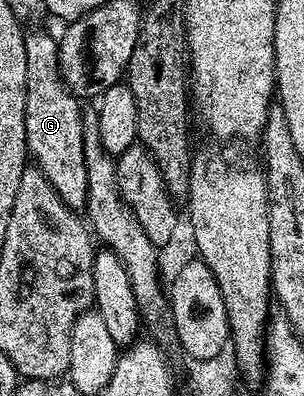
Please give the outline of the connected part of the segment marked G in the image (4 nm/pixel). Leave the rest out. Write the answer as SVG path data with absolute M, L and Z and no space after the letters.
M29 30L24 36L26 45L26 141L29 156L35 166L48 178L58 197L73 209L80 209L88 202L88 174L84 156L84 121L82 118L81 100L69 91L64 84L60 68L60 44L57 36L47 35L44 31Z

